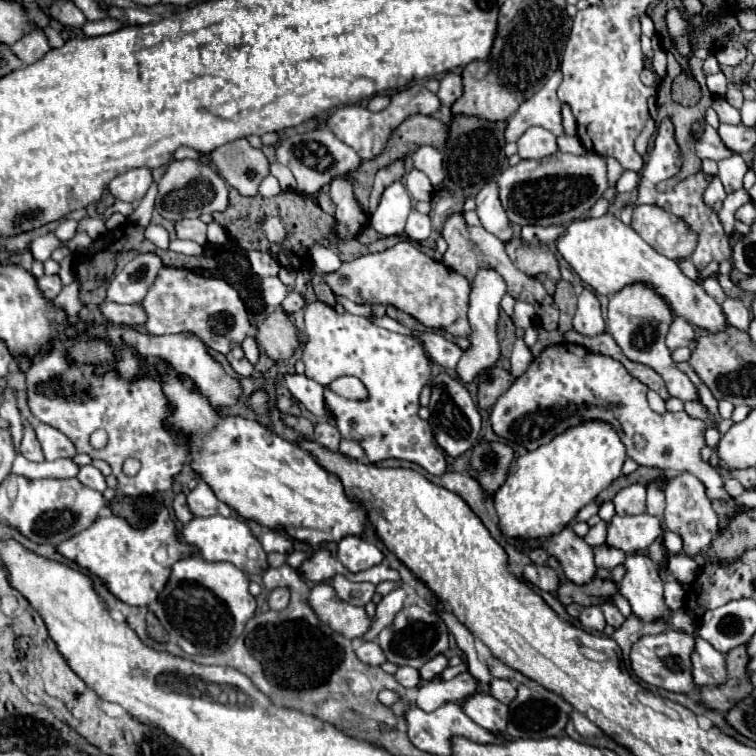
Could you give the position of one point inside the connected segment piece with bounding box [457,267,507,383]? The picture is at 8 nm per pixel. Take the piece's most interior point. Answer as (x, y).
(487, 288)

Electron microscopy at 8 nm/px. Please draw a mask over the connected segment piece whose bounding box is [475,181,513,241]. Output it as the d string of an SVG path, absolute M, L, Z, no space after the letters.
M489 181L479 193L477 193L477 215L481 219L481 225L499 237L501 241L511 239L511 223L507 219L507 213L499 201L499 185L497 181Z

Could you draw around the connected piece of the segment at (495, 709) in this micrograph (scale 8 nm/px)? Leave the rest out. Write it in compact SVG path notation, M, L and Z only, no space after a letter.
M475 693L475 695L467 697L461 703L461 709L477 725L481 725L481 727L485 727L485 729L489 729L493 733L505 733L509 709L507 709L507 705L503 705L495 697L483 695L483 693Z

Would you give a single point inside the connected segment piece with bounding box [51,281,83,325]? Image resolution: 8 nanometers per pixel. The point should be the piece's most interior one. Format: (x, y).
(68, 300)

